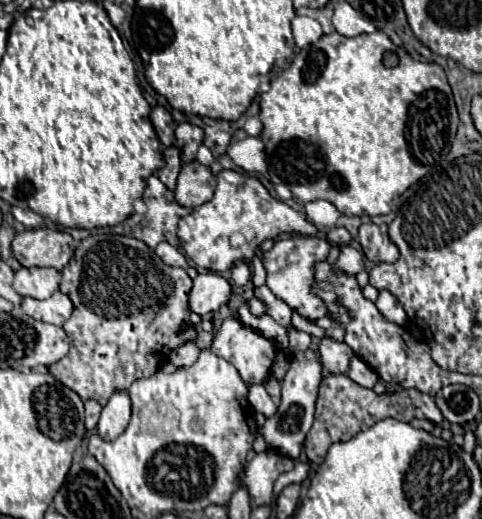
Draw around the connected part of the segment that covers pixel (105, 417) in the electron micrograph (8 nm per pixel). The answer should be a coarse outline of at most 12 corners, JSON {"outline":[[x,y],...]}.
{"outline":[[115,392],[103,406],[99,436],[115,440],[131,418],[131,400]]}

